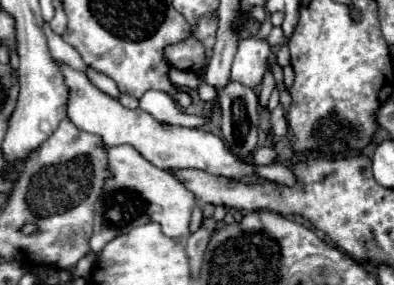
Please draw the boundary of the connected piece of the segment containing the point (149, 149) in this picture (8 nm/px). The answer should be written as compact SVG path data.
M57 60L57 66L61 68L61 74L65 78L65 86L69 90L67 100L67 118L83 132L91 132L103 138L107 146L121 146L129 144L133 146L145 160L149 160L153 166L169 170L169 168L199 168L213 176L229 176L231 180L245 180L245 184L257 184L257 180L267 180L259 174L255 174L253 164L241 164L237 156L233 156L223 140L211 132L199 130L199 128L185 128L185 126L173 126L167 122L155 120L149 112L137 108L129 110L121 106L121 102L105 92L101 92L97 86L93 86L85 72L75 70L67 66L65 62Z

